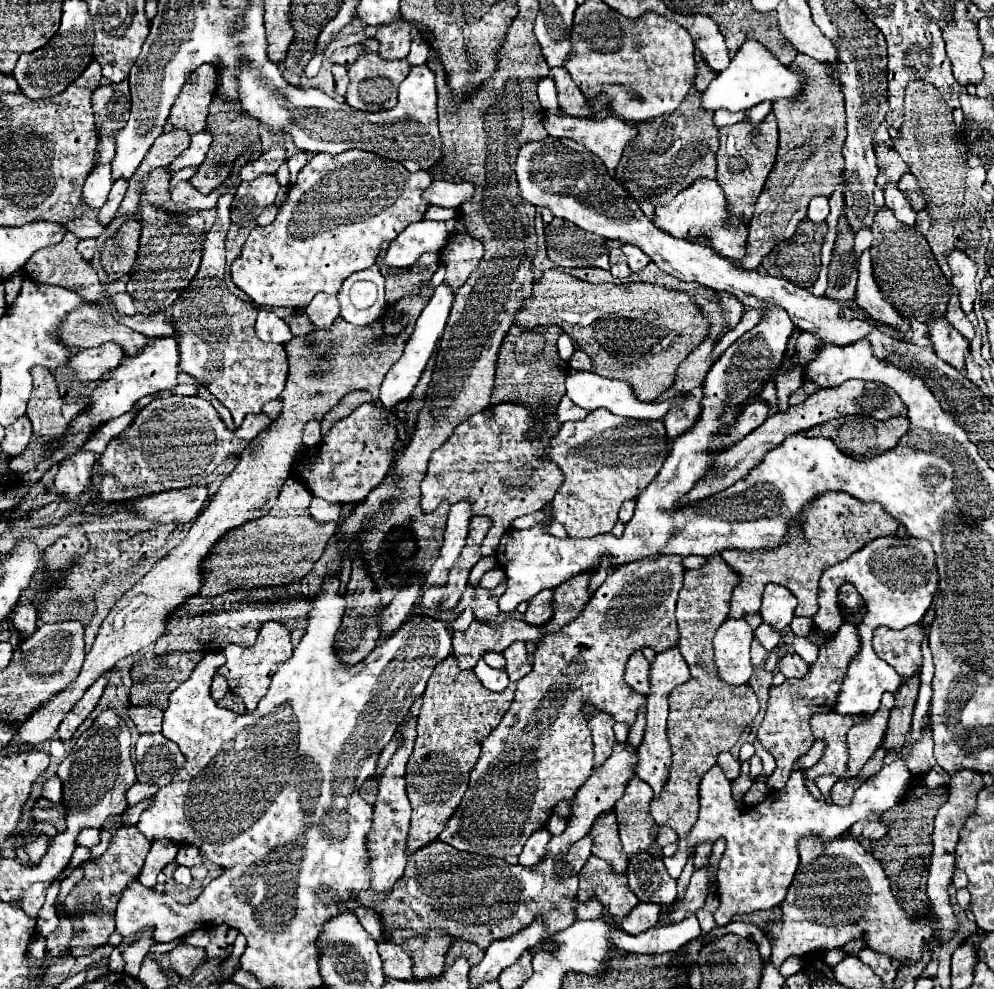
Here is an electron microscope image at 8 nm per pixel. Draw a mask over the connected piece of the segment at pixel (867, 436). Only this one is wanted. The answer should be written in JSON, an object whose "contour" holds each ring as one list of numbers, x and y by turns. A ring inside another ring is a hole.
{"contour":[[861,416,861,420,837,420,837,422,825,422,819,426,813,426,807,436,825,436,831,438,839,450,853,458,873,458,879,456,891,448,897,446,899,438,909,430,909,420,907,416,895,416,889,420,873,420,867,416]]}

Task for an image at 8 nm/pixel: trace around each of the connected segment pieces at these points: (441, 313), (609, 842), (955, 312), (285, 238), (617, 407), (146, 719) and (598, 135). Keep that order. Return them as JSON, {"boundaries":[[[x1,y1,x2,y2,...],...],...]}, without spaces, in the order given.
{"boundaries":[[[441,284,441,288,435,292,433,300,429,300,429,304,423,308,421,316,417,318,415,322,415,328,405,344,405,352,403,356,391,366,391,370,387,372,385,380,383,380,383,386,381,386,381,394,379,394,379,400,385,408,395,408,399,402,405,402,409,400,415,384,419,382,425,366,427,366,427,360,431,356,431,352,435,350,437,346,437,340,441,338,443,334,443,328,447,324,447,318,449,318,449,310,451,310,451,302,453,302,453,294,451,294,451,288,447,284]],[[607,810,601,816,597,816,597,820,593,822,593,826,589,830,589,836,593,838,593,854,597,858,607,860,613,866,613,870,617,874,621,874,627,870,629,858,621,850,621,840,619,840,617,830,619,828,617,828,615,812]],[[955,292,955,294,951,296,951,300,949,300,949,308,947,308,947,312,945,312,945,318,947,318,947,320,955,326,955,330,959,330,967,340,973,340,975,328,971,326,971,322,969,322,967,316,965,316,965,312,961,310,957,292]],[[347,150,337,156,315,154,299,172,297,182,289,184,287,200,283,208,279,208,275,222,251,230,241,256,231,266,231,280,255,302,255,306,305,308,317,292,337,294,347,276,375,264,385,240,395,240,409,224,423,220,427,202,421,194,429,184,431,176,425,170,411,174,401,162,385,160,371,152]],[[571,370,571,372,567,374,567,382,565,382,565,384,567,384,567,396,569,396,577,406,581,406,581,408,585,408,585,410,589,410,589,412,591,412,591,410,597,410,597,408,607,408,607,410,611,410,611,412,617,414,617,416,637,418,637,420,661,420,671,406,681,404,683,398,687,398,687,394,677,394,677,396,673,396,673,398,669,398,669,400,665,400,665,402,657,402,657,404,655,404,655,402,641,402,641,400,635,396,631,384,627,384,627,382,623,382,623,380,609,380,609,378,597,376,597,374,593,374,593,372,579,372,579,370]],[[129,706,127,714,135,722,139,734,161,732,163,712,159,708,155,708,155,706]],[[545,116,545,130,549,132,549,136,553,138,569,138,569,140,575,140,579,144,583,144,589,152,597,154,609,172,615,170,615,166,619,164,619,158,621,158,621,152,623,148,627,146,627,142,637,134,637,128,629,122,623,122,623,120,617,120,615,116,605,116,603,118,591,118,591,120,585,120,585,118,573,118,573,116]]]}

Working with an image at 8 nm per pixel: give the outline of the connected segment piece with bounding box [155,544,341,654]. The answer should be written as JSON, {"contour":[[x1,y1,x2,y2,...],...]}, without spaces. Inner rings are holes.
{"contour":[[329,544,323,556,315,562,313,570,301,580,285,586,269,586,269,588,251,588,251,590,233,590,225,592,215,598,197,598,191,596,185,604,171,612,165,634,155,642,155,654,169,654,169,652,209,652,209,650,223,650,227,644,235,642,241,646,249,647,255,644,257,630,263,622,275,622,275,608,289,608,291,602,285,606,271,604,271,600,283,600,283,596,313,596,323,584,323,578,329,572,341,568,341,554,339,544],[321,580,321,582,319,582]]}

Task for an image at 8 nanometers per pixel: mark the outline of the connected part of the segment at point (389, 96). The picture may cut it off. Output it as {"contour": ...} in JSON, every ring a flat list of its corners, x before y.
{"contour":[[363,52,349,68,351,82,345,94,345,102,355,110,365,110,365,112,389,110,397,104,397,88,401,80,407,78,409,70,411,70,411,64,405,58,403,60,383,60,377,52]]}

